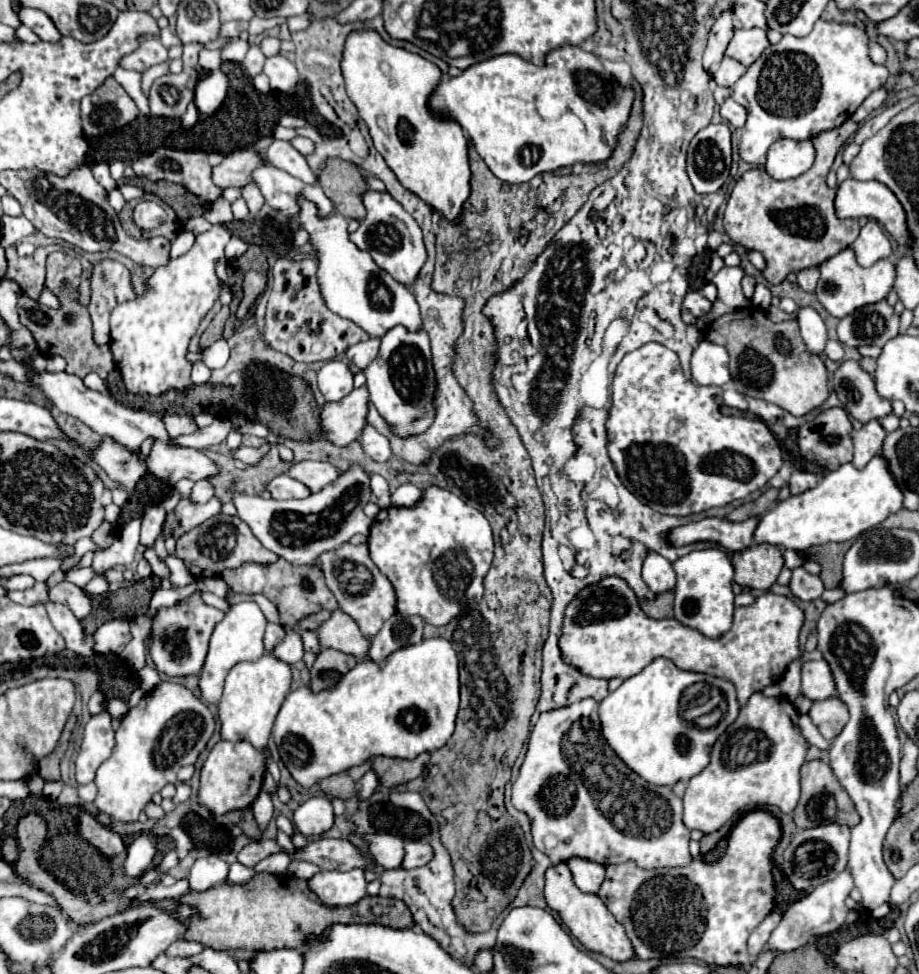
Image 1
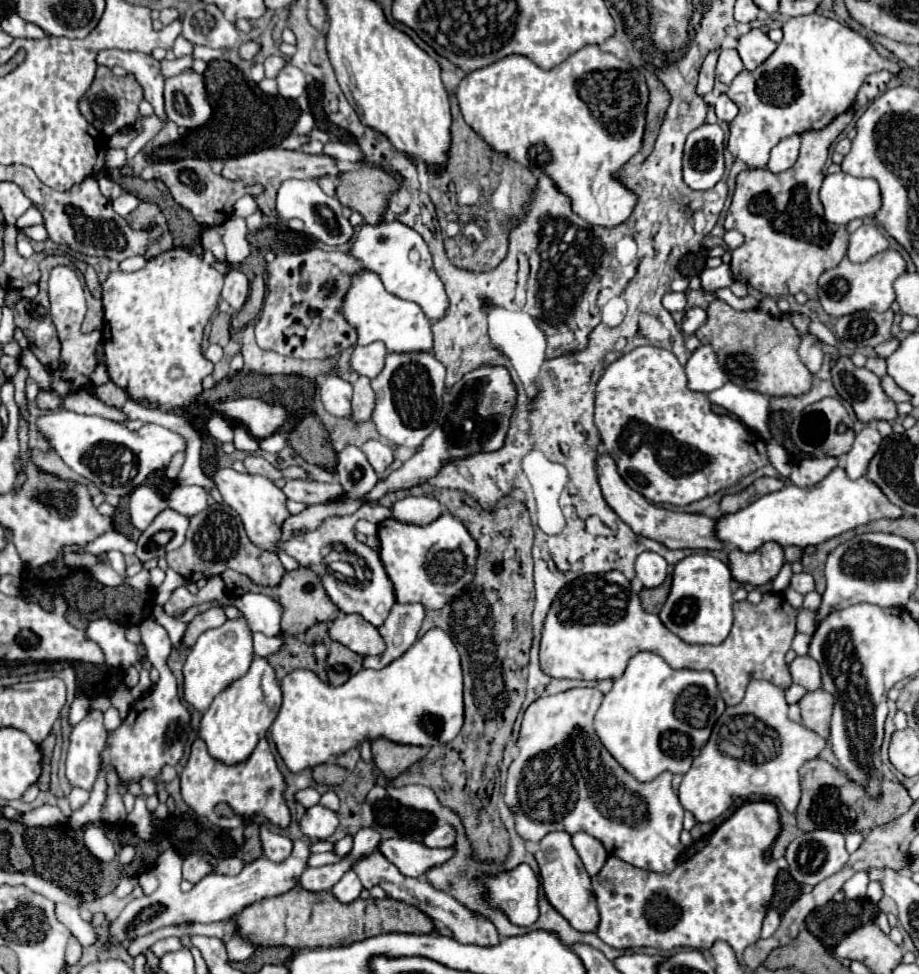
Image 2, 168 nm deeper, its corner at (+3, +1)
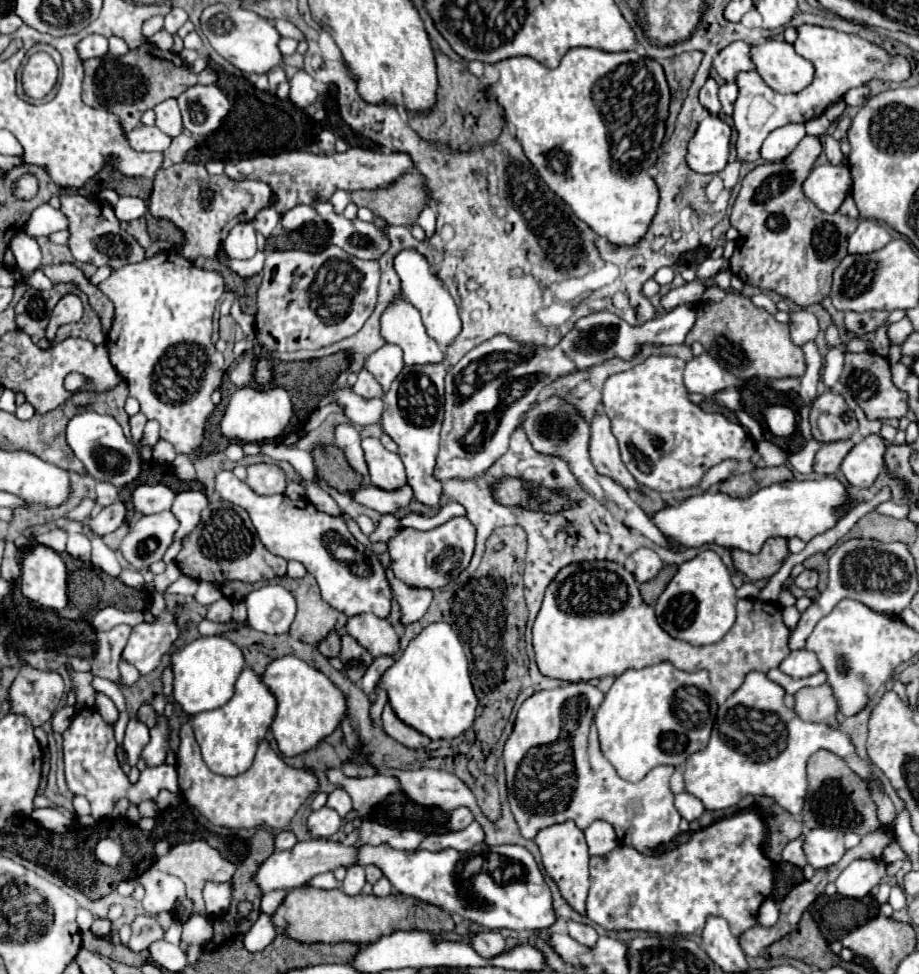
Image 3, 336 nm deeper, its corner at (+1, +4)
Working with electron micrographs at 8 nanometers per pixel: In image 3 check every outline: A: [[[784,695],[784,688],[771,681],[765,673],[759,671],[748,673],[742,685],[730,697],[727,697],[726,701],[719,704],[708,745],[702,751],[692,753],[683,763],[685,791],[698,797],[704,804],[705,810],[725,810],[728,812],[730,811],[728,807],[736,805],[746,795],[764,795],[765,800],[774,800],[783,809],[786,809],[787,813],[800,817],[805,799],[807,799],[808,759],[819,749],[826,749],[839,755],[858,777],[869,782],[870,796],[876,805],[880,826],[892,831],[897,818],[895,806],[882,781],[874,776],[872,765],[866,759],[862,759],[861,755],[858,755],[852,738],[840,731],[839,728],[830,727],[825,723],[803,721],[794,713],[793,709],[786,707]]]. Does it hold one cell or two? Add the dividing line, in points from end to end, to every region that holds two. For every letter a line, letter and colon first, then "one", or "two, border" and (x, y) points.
A: one

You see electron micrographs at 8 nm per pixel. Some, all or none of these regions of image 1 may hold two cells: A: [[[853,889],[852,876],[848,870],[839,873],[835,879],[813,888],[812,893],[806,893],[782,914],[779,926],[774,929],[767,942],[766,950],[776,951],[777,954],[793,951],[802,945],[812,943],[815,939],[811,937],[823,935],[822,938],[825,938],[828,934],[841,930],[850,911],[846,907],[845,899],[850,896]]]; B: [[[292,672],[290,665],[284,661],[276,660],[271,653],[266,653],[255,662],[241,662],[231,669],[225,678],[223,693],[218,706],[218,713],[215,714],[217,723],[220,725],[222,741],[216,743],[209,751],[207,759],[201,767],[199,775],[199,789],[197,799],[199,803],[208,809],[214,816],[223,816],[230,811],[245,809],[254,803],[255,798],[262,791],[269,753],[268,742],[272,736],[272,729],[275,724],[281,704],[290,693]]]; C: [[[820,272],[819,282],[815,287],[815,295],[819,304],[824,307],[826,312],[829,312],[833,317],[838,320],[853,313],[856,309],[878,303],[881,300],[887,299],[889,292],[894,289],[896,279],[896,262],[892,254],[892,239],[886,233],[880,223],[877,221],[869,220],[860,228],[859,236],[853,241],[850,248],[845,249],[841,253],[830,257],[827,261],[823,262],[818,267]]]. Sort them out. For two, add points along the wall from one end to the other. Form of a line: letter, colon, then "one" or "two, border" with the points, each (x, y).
A: one
B: two, border (222, 741), (236, 742), (238, 740), (246, 740), (257, 749), (266, 749)
C: two, border (850, 248), (855, 255), (855, 259), (863, 266), (869, 266), (879, 258), (892, 258)

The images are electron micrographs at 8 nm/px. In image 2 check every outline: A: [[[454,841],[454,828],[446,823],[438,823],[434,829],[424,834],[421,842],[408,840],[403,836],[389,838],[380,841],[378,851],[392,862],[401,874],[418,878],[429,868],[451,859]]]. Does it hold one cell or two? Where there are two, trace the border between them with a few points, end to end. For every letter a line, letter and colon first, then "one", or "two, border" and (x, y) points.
A: two, border (421, 842), (423, 845), (432, 848), (450, 847)

